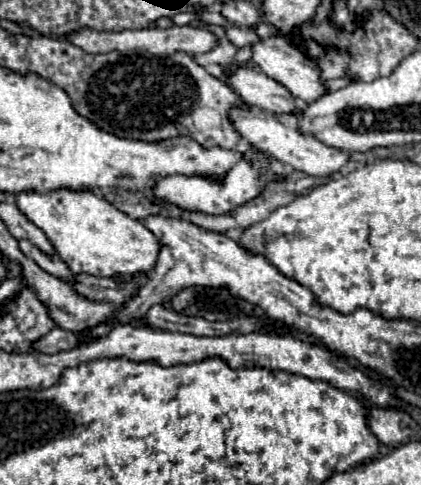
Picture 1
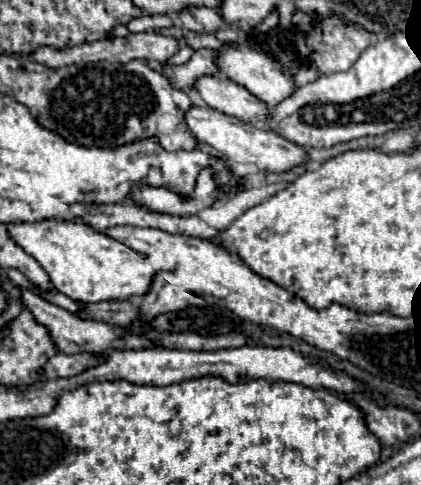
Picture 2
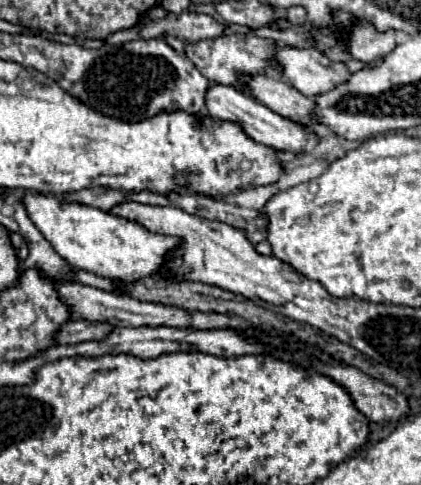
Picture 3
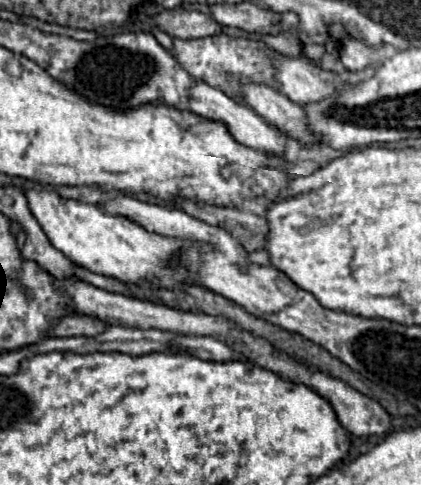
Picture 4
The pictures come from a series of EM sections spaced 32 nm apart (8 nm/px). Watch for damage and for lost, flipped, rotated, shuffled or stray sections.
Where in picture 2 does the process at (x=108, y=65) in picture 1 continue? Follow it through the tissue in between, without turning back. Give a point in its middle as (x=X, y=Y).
(x=97, y=106)

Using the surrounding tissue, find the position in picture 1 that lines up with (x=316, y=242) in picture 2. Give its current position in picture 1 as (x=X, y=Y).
(x=345, y=246)

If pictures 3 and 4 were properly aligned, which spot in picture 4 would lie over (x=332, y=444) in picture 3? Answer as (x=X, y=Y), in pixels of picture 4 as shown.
(x=314, y=456)

